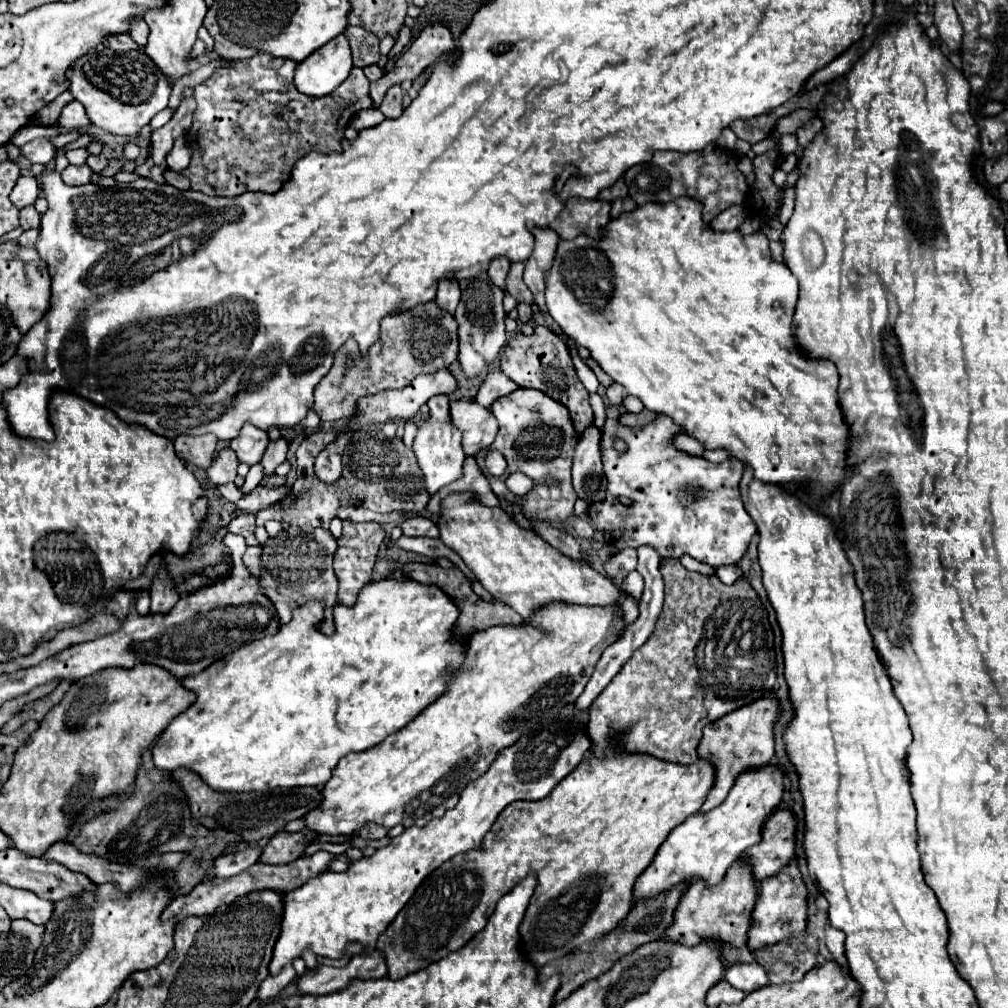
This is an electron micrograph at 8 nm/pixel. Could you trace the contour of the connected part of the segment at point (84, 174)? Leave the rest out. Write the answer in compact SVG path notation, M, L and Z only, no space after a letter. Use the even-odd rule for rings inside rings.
M69 165L61 177L67 185L85 185L85 183L91 183L91 169L87 169L87 165Z

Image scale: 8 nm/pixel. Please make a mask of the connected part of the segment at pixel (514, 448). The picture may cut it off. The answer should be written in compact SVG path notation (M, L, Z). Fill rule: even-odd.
M515 389L513 393L499 397L491 405L493 415L499 421L499 433L489 449L497 449L507 459L507 471L501 477L489 475L483 463L483 455L475 455L481 471L491 483L491 489L497 497L505 497L509 503L519 503L523 507L523 513L527 517L543 519L543 521L565 521L573 515L573 503L577 499L577 493L571 485L571 463L573 463L573 451L579 441L579 435L571 423L569 409L561 405L559 401L547 397L545 393L539 393L537 389ZM521 471L533 479L533 489L517 497L505 487L505 479Z

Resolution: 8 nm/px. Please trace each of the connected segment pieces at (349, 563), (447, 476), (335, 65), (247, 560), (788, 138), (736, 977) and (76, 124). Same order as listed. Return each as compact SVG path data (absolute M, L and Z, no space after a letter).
M343 521L343 533L337 539L339 541L339 549L335 553L335 561L333 561L333 569L335 575L339 579L339 603L351 607L357 601L359 591L363 589L363 585L367 585L371 581L371 571L379 553L379 547L383 543L385 531L379 523L353 523L353 521Z
M435 395L427 401L427 405L429 405L431 413L429 413L429 419L425 419L425 423L417 431L417 437L413 441L413 453L417 457L417 463L423 471L423 475L425 475L427 491L429 491L429 495L433 495L441 487L457 481L463 475L465 453L461 447L461 433L453 425L451 415L449 415L449 397L447 395Z
M345 35L323 45L295 69L295 87L309 97L331 95L351 73L351 49Z
M247 547L245 555L243 555L243 565L251 571L251 575L259 575L259 557L261 557L261 547Z
M783 135L781 139L779 139L779 151L783 153L783 155L787 155L787 153L795 153L797 151L797 137L795 135Z
M737 963L731 965L725 973L725 979L735 987L741 989L745 993L751 993L763 985L769 983L769 977L765 973L763 967L759 967L757 963Z
M71 101L69 105L65 105L65 109L59 117L59 127L63 127L63 131L77 129L81 133L87 133L89 121L87 121L87 115L83 113L83 105L79 101Z

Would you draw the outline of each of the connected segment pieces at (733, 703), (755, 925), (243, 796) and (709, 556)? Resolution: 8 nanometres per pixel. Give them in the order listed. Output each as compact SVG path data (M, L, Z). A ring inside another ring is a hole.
M663 559L661 573L665 579L665 603L655 623L653 635L633 653L633 657L623 665L623 669L611 679L611 683L591 705L591 721L587 725L587 733L593 741L593 753L597 757L623 749L631 753L649 753L659 759L683 765L695 763L697 745L703 737L705 725L759 699L775 685L775 635L767 611L747 577L739 577L733 585L725 585L719 581L719 577L705 577L701 573L687 571L679 559ZM611 725L615 729L631 729L621 737L617 747L609 747L607 727Z
M795 863L787 865L781 873L763 879L759 899L757 899L757 905L753 909L753 923L751 923L751 929L749 929L749 949L757 951L763 945L771 945L775 941L781 941L783 937L791 937L791 933L805 931L805 925L807 925L807 895L809 895L809 891L807 891L803 877L801 877L801 871Z
M181 767L173 773L173 777L183 785L189 797L191 813L195 819L199 819L201 825L205 825L207 829L225 827L225 829L239 831L239 837L249 843L283 831L289 821L303 817L307 811L315 809L323 799L321 787L293 787L293 789L277 789L277 791L263 791L263 793L223 793L223 791L213 791L191 769Z
M607 403L607 419L601 431L607 489L605 499L587 509L595 527L607 535L617 549L649 545L661 557L691 555L713 567L737 565L757 533L753 519L743 509L739 493L743 463L733 457L723 463L711 463L677 449L673 437L681 433L681 427L675 425L671 417L657 415L647 425L629 427L617 423L617 417L623 413L627 413L623 403ZM615 437L621 437L629 445L625 453L613 449ZM623 495L635 503L625 507L619 503Z

